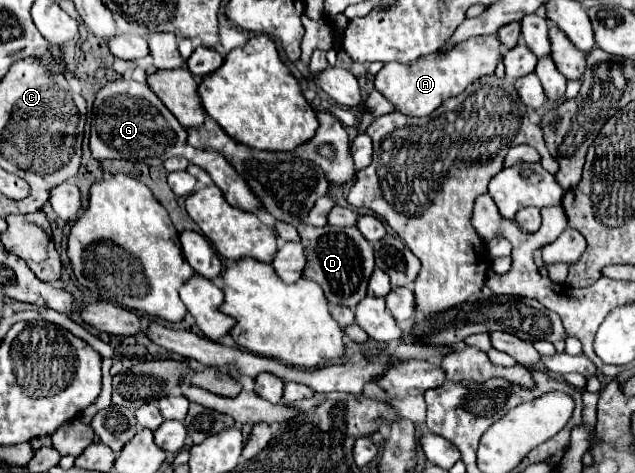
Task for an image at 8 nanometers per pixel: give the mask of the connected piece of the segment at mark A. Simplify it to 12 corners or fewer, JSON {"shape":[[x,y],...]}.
{"shape":[[497,35],[413,65],[387,63],[375,89],[395,111],[427,117],[493,73]]}

